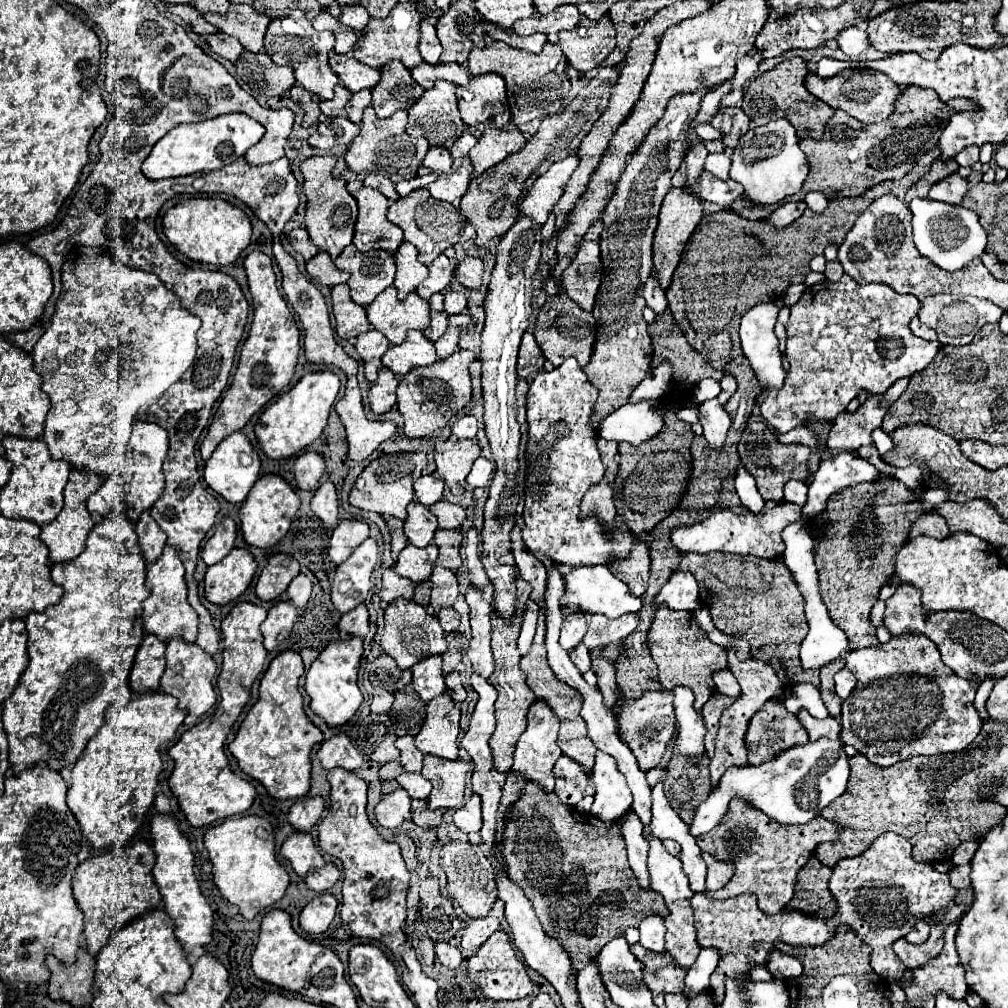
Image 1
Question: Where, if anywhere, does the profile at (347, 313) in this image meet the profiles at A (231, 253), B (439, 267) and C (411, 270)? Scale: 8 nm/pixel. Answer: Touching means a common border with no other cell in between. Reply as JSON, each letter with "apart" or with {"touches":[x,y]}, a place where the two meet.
{"A":"apart","B":"apart","C":"apart"}

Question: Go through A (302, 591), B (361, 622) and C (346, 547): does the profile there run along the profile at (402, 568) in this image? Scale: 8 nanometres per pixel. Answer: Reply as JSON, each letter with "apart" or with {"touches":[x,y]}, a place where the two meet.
{"A":"apart","B":"apart","C":"apart"}

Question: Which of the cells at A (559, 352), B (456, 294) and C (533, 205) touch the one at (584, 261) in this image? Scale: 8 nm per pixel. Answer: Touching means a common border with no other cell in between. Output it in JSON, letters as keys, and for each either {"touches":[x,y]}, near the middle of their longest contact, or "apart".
{"A":{"touches":[576,303]},"B":"apart","C":"apart"}

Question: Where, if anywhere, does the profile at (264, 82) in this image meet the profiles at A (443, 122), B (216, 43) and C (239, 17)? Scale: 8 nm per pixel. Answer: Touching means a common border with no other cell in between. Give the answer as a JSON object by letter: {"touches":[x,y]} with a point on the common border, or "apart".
{"A":"apart","B":{"touches":[239,57]},"C":{"touches":[253,51]}}

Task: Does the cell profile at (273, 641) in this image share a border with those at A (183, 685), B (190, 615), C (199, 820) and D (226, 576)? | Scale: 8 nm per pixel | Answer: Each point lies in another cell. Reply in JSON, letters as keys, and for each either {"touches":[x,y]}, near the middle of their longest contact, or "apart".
{"A":"apart","B":"apart","C":{"touches":[262,634]},"D":"apart"}

